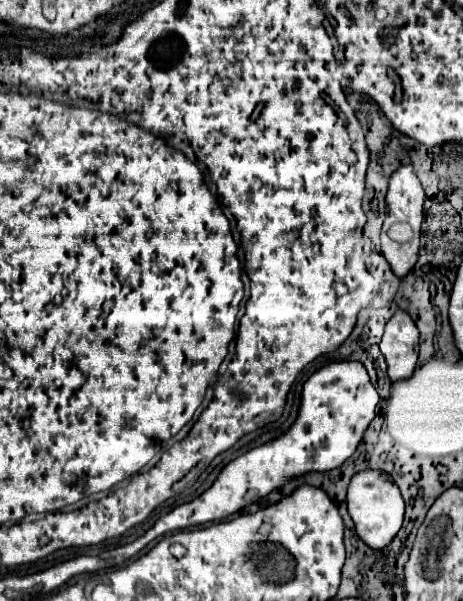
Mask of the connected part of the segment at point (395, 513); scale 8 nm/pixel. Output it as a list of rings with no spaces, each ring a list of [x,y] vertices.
[[[362,470],[352,476],[348,486],[348,512],[354,520],[356,534],[370,548],[386,548],[398,534],[404,518],[404,500],[400,488],[394,484],[392,476],[382,470]]]

